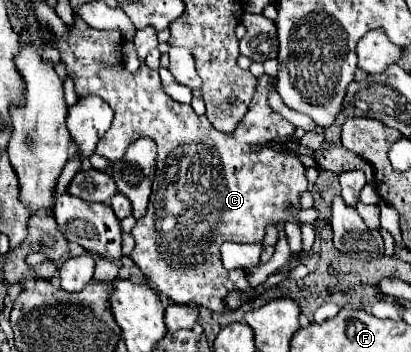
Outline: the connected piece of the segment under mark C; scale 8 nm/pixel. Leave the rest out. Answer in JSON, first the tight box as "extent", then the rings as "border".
{"extent":[43,20,307,314],"border":[[[79,20],[75,26],[71,26],[69,36],[59,38],[51,32],[43,32],[45,40],[53,40],[55,46],[61,52],[61,60],[67,66],[67,74],[75,82],[77,96],[93,94],[105,98],[105,102],[111,102],[115,110],[115,118],[111,128],[105,132],[105,136],[97,144],[97,154],[105,156],[107,160],[115,162],[121,160],[127,146],[137,140],[139,136],[149,136],[157,144],[157,174],[153,180],[153,194],[149,198],[147,216],[137,220],[131,234],[135,238],[135,248],[129,254],[133,262],[139,266],[139,270],[145,274],[149,284],[157,288],[159,294],[167,296],[175,304],[195,304],[205,306],[211,312],[221,314],[225,310],[223,300],[231,290],[243,290],[251,292],[251,284],[247,282],[247,274],[243,268],[237,270],[225,270],[221,264],[221,244],[223,242],[261,242],[265,236],[267,224],[277,224],[281,220],[297,222],[289,210],[287,202],[293,202],[295,208],[299,208],[299,194],[307,190],[307,178],[305,178],[305,166],[301,160],[293,154],[283,154],[275,148],[265,148],[265,142],[279,140],[283,136],[293,134],[295,126],[273,112],[267,104],[267,76],[257,78],[257,90],[249,104],[249,110],[245,118],[239,122],[237,130],[231,134],[223,134],[211,126],[211,122],[205,116],[197,116],[191,104],[179,104],[171,100],[159,80],[159,72],[147,68],[141,64],[141,68],[131,74],[123,66],[123,38],[119,32],[101,32],[91,26],[81,24]]]}

